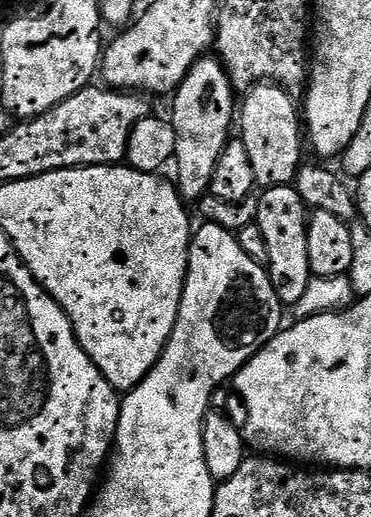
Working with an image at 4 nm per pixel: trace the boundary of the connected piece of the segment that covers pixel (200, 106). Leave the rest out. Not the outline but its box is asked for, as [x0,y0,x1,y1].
[171,56,235,200]

